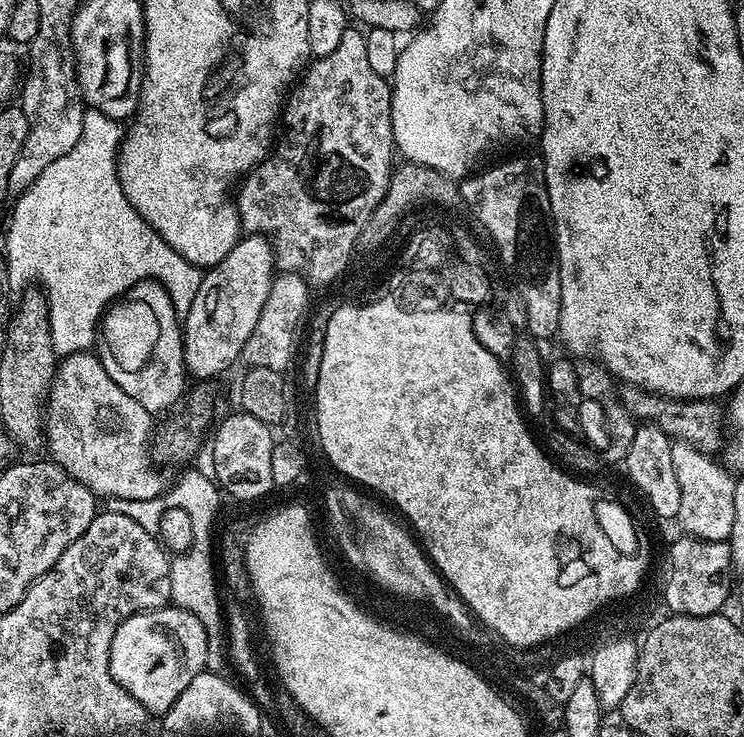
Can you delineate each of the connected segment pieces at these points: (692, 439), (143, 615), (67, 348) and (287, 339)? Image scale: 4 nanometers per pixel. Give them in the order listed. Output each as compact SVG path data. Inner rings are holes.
M621 383L618 391L622 406L626 406L633 420L658 426L673 441L693 444L700 452L712 454L721 447L726 432L726 412L721 405L720 408L716 405L719 403L715 399L674 400L671 396L660 396L657 392L648 392L645 388L626 383Z
M165 606L154 608L150 612L135 612L114 634L114 642L110 646L110 674L114 674L114 682L122 686L139 702L149 714L167 714L170 706L194 682L199 672L205 671L208 663L208 635L206 626L194 618L185 608ZM178 632L184 632L184 676L166 676L166 664L170 666L172 656L180 656L178 648Z
M95 110L85 111L82 138L78 138L78 146L74 146L66 154L62 154L62 158L50 162L50 166L46 166L46 170L42 170L42 174L38 174L36 181L29 184L22 195L15 197L14 203L16 203L16 205L12 208L12 217L8 220L8 229L4 232L4 260L2 260L2 264L3 267L8 270L9 289L11 289L13 293L20 291L20 293L23 293L25 291L23 288L26 287L27 284L34 283L35 280L45 288L43 291L46 293L46 299L48 301L48 325L52 331L52 345L56 347L57 353L59 353L61 357L71 356L73 352L89 351L89 349L97 343L98 325L106 309L113 302L121 299L121 297L132 289L140 280L155 280L160 283L162 287L168 291L168 297L172 299L172 305L178 310L187 310L190 306L190 302L194 302L194 294L198 294L198 286L202 279L201 269L190 262L186 262L186 258L182 258L182 254L178 254L174 251L174 249L172 249L172 247L140 217L138 210L134 210L134 206L130 206L130 202L122 190L118 171L121 139L121 121L112 120L106 114Z
M285 272L273 279L266 306L262 306L262 314L258 316L258 326L254 326L254 334L250 334L250 342L244 347L242 360L245 365L278 373L291 366L292 355L296 352L296 331L308 308L308 291L308 281L293 272Z

